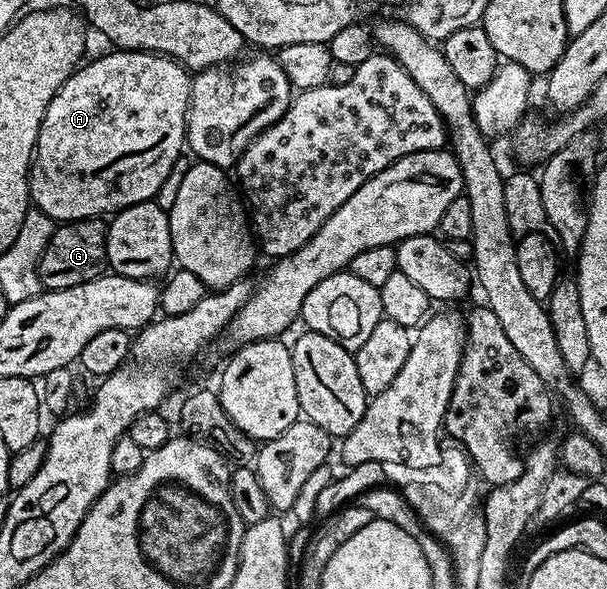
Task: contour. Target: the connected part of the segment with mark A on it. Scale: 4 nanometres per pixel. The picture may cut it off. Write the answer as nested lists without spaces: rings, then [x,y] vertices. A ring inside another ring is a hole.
[[[114,49],[109,53],[111,55],[102,55],[99,59],[92,60],[91,63],[83,62],[67,77],[64,85],[52,97],[52,101],[44,113],[44,121],[40,125],[38,145],[34,149],[34,157],[30,165],[30,202],[59,224],[73,223],[75,219],[106,217],[111,213],[123,211],[125,207],[151,202],[157,196],[154,194],[165,185],[166,178],[169,177],[170,170],[173,169],[182,147],[184,151],[187,146],[186,113],[190,110],[191,72],[187,71],[177,59],[172,59],[168,55],[155,55],[153,51]]]

